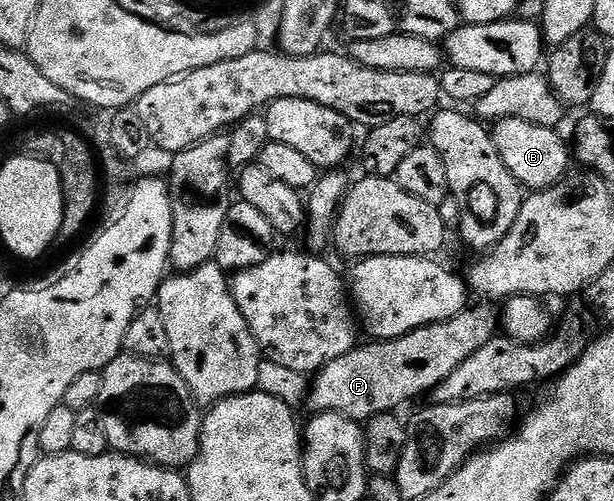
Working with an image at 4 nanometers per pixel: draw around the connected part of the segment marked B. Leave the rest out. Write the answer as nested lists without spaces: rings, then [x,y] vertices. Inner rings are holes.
[[[500,119],[491,131],[491,140],[497,145],[497,153],[501,153],[501,161],[505,161],[505,169],[513,173],[513,177],[524,188],[531,191],[543,191],[556,183],[564,182],[567,166],[573,163],[573,155],[563,144],[558,130],[541,125],[533,125],[529,121],[516,119]]]

